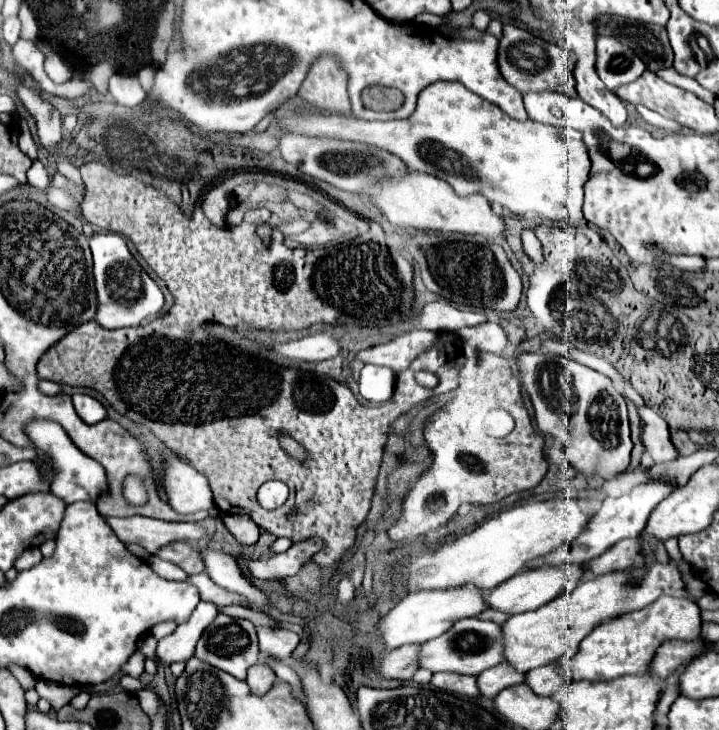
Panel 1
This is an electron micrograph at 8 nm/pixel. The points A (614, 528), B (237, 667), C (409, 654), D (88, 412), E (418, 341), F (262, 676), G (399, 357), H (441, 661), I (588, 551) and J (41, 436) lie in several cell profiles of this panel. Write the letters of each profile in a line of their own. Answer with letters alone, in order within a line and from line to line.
A I
B
C
D
E G
F
H
J

